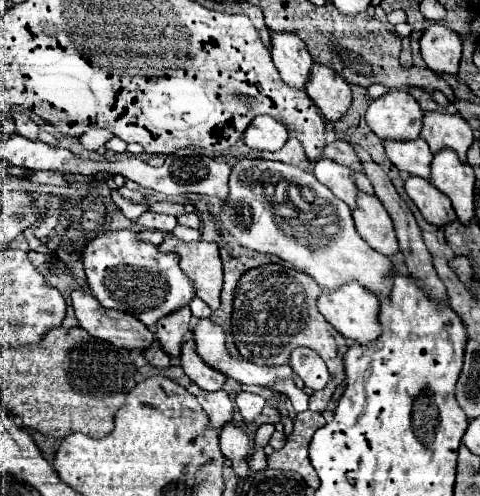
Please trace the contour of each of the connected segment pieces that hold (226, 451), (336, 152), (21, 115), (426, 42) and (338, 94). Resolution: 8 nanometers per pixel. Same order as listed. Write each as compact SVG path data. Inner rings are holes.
M233 422L223 428L221 432L221 452L225 458L231 460L231 468L239 478L247 478L249 476L249 466L247 466L247 458L253 452L251 450L251 442L249 442L249 434L235 426Z
M337 140L337 142L327 144L325 150L323 150L323 156L325 158L331 158L337 164L345 164L345 166L349 166L355 172L363 172L363 166L361 166L361 160L359 160L357 152L347 142L339 142Z
M17 112L13 118L15 118L15 124L17 124L17 134L25 136L27 140L37 140L39 126L25 112Z
M433 24L421 36L421 56L429 70L437 74L457 74L461 60L461 38L443 24Z
M313 64L307 94L321 110L325 122L331 124L341 120L351 106L351 86L337 72L331 72L321 64Z

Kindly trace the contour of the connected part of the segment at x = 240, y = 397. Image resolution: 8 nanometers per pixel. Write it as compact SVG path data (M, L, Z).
M239 392L235 396L235 402L237 402L245 422L255 420L261 414L261 410L265 408L265 400L261 396L257 396L257 394L251 394L251 392Z

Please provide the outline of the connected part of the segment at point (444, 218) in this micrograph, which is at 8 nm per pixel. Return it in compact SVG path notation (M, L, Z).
M409 176L405 182L405 190L429 224L443 228L457 218L449 198L443 196L443 192L439 192L429 180Z

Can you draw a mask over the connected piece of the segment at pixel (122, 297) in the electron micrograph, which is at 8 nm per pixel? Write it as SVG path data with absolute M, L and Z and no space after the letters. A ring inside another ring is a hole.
M115 230L97 236L81 236L73 250L83 256L87 284L103 308L115 308L139 318L147 328L155 328L159 316L191 302L195 296L191 282L179 268L177 254L165 254L159 246L145 242L135 230Z

